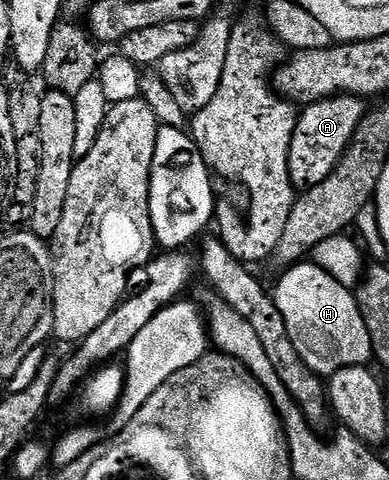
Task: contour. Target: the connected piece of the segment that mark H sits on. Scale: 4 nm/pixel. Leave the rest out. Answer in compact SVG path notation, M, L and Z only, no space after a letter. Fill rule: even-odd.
M298 262L276 281L276 288L283 288L283 306L293 314L293 322L301 324L301 332L307 340L305 344L315 344L315 354L319 364L327 356L331 364L331 374L341 368L364 365L372 355L369 337L365 335L365 323L357 309L357 297L350 289L339 286L337 282L317 264ZM299 308L299 310L297 310ZM366 359L366 360L365 360Z

